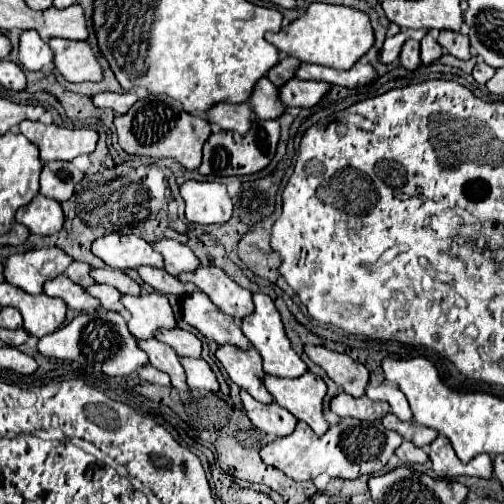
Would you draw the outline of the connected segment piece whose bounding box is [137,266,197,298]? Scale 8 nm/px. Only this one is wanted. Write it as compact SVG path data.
M139 266L137 268L139 276L143 278L143 282L147 282L149 286L153 286L157 292L161 294L175 294L179 298L187 296L189 292L195 292L197 288L191 282L181 282L175 276L171 276L169 272L165 272L163 268L153 268L153 266Z

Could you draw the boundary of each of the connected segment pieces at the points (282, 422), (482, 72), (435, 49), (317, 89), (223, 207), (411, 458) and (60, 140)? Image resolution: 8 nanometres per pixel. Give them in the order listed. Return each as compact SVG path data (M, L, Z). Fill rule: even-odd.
M241 390L241 400L243 400L245 412L247 412L249 420L253 422L253 426L259 428L261 432L265 432L267 436L277 438L277 436L285 436L285 434L293 432L297 418L293 414L289 414L285 408L281 408L277 402L271 402L271 404L257 402L245 390Z
M479 62L473 70L473 78L479 82L479 84L487 84L489 78L493 78L495 74L495 68L489 68L485 62Z
M427 32L427 36L421 40L421 60L423 64L433 64L435 60L439 60L443 54L443 48L439 46L439 42Z
M293 78L281 88L281 100L285 106L313 108L325 98L325 94L329 90L331 90L331 84L327 84L327 82Z
M195 182L181 184L181 196L185 200L185 218L193 224L225 224L233 216L233 202L227 194L227 186L219 182Z
M403 440L403 444L395 450L395 454L401 458L403 464L425 464L427 462L427 452L409 440Z
M21 122L21 134L39 148L43 162L73 160L81 154L91 154L97 144L97 132L89 128L45 126L41 122Z

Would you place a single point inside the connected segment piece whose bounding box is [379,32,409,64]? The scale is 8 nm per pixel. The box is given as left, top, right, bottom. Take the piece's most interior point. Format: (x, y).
(392, 47)

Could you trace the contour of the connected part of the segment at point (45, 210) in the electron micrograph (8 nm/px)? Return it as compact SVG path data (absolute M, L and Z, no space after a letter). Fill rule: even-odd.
M37 194L27 206L17 210L15 220L25 224L31 234L53 234L61 230L63 210L57 200Z

